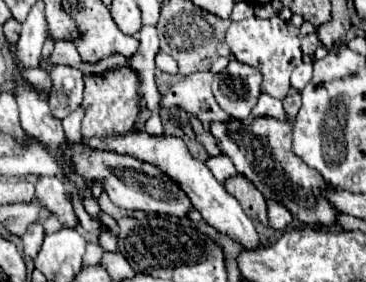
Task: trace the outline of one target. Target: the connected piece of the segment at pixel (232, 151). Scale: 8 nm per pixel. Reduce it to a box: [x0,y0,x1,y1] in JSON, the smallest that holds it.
[211,117,337,225]

